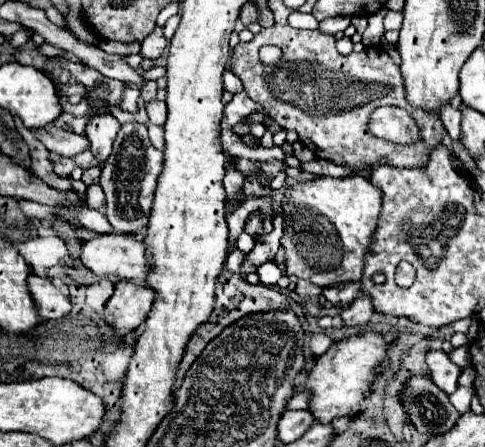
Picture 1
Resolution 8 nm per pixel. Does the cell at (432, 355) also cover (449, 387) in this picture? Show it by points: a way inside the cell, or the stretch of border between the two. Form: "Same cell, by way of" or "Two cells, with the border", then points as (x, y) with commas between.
Same cell, by way of (445, 379)

